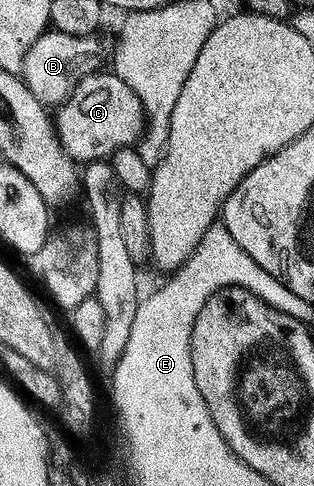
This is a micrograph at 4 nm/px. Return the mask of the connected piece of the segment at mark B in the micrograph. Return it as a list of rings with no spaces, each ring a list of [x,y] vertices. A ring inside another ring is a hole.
[[[45,30],[32,44],[27,45],[24,56],[24,85],[46,106],[59,106],[72,93],[74,86],[92,72],[101,71],[100,59],[104,48],[96,36],[75,36],[55,30]]]

